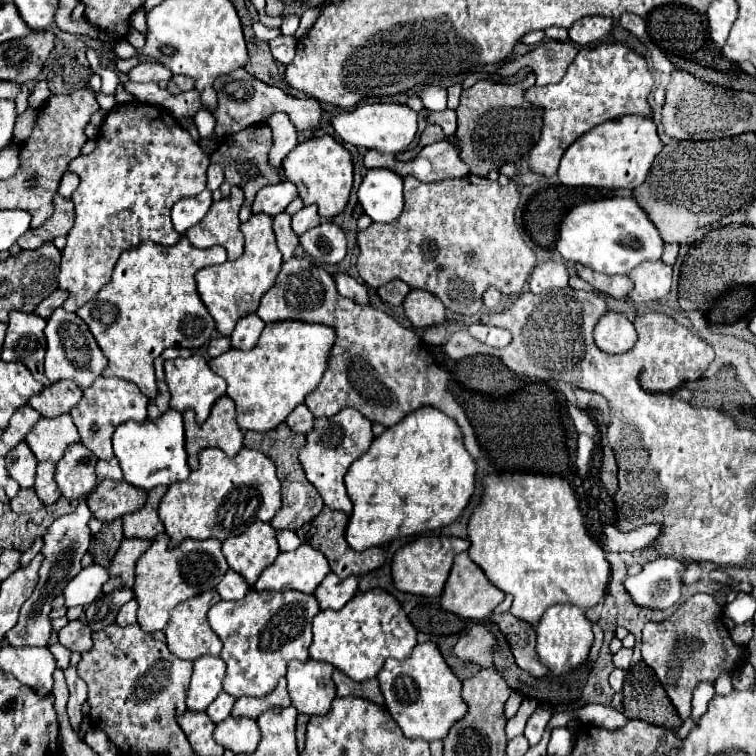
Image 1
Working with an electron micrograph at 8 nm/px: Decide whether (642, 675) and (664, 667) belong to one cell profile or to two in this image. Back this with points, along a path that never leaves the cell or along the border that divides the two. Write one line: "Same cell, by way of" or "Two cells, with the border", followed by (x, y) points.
Two cells, with the border (642, 660), (656, 673), (657, 679), (659, 679), (669, 699), (673, 702), (679, 717), (684, 721)

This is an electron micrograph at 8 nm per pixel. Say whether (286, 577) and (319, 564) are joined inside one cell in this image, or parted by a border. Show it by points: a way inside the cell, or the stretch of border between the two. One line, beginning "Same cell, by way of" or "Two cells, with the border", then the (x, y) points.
Same cell, by way of (304, 577)

